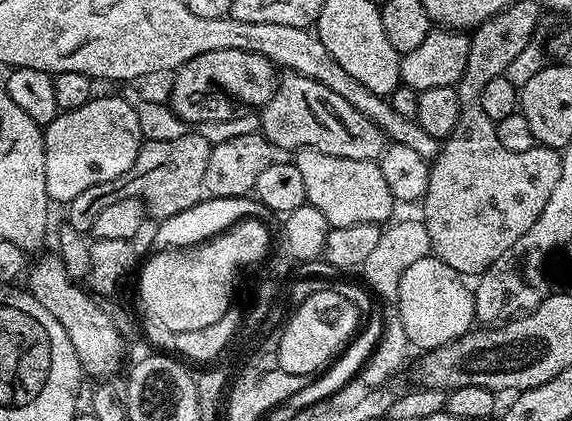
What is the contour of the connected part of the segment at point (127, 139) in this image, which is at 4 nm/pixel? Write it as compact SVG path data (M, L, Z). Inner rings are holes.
M122 96L117 98L91 97L80 108L63 110L44 128L44 184L51 203L68 204L92 184L116 180L132 168L132 160L140 152L143 137L135 105Z

